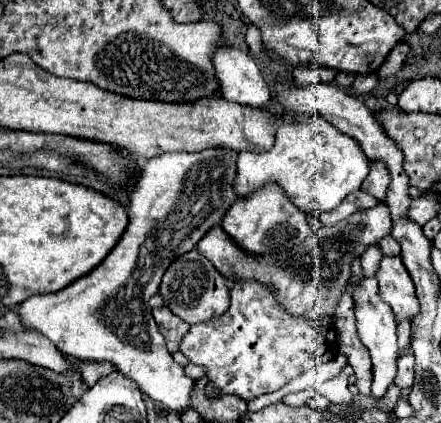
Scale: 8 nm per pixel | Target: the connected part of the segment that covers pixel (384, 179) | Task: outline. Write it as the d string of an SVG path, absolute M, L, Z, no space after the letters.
M371 162L371 172L367 176L367 180L363 182L363 190L371 192L377 200L385 200L385 190L389 186L389 172L385 168L385 164L379 164L379 162Z

